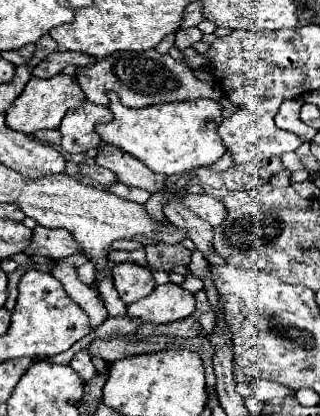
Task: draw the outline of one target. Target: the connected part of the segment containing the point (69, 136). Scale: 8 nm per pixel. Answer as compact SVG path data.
M84 101L82 107L66 113L62 119L62 149L68 153L86 153L98 147L100 135L96 133L96 125L108 121L112 121L112 111L108 107Z

